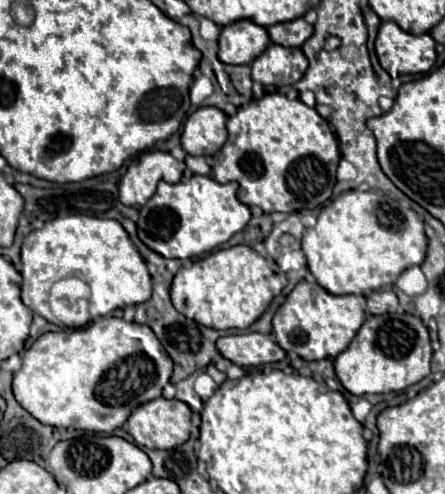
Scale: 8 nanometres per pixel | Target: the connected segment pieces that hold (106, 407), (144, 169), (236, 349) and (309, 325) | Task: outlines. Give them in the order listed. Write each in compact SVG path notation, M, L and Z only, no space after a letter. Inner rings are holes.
M104 316L84 328L40 336L26 350L12 390L18 404L42 424L112 434L134 408L162 396L166 380L156 368L160 356L162 344L148 326Z
M146 152L132 160L126 174L122 176L118 184L120 202L134 208L144 206L156 192L156 184L160 180L176 184L180 182L184 170L186 164L168 152Z
M248 332L224 336L216 342L220 354L238 366L260 366L284 360L286 352L266 334Z
M302 280L288 294L286 302L278 308L272 326L276 342L286 352L296 352L304 360L334 360L344 348L348 348L350 340L356 336L358 328L364 322L364 308L360 306L356 296L332 296L316 282L310 284Z

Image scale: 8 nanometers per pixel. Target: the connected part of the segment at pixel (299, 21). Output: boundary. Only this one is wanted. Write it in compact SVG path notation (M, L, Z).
M296 18L290 22L270 26L268 34L274 44L288 46L288 48L300 48L314 34L314 26L308 24L304 18Z

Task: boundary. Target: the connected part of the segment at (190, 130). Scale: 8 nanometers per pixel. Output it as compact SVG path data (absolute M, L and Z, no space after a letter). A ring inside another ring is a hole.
M214 106L198 108L192 116L188 116L184 124L182 148L192 156L216 154L228 136L226 120L228 116Z

